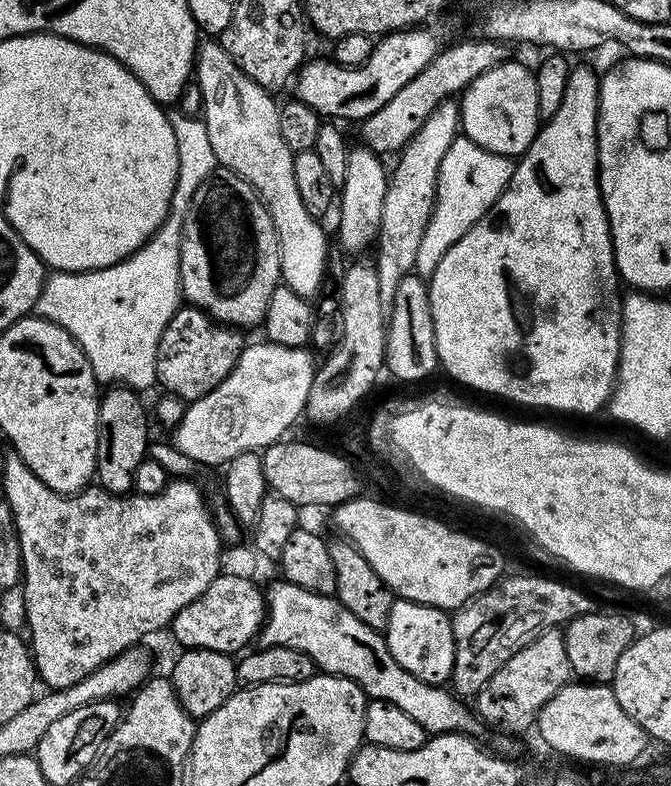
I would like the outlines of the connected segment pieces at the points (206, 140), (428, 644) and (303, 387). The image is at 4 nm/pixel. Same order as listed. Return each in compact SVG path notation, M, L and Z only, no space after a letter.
M172 112L170 119L174 138L178 142L178 178L172 195L172 211L168 213L163 226L127 260L109 268L99 268L93 272L53 271L45 279L44 289L38 298L34 312L43 320L62 326L82 346L97 381L104 386L123 386L133 390L145 390L156 384L156 355L162 330L170 322L182 304L180 291L180 235L184 229L184 219L194 190L202 186L213 172L217 171L216 155L210 146L210 134L206 134L203 119L187 116L184 112Z
M393 599L390 606L390 618L382 630L382 635L386 646L389 647L390 654L394 656L395 661L402 666L403 670L408 670L410 674L414 674L415 678L427 684L444 686L451 681L456 643L454 642L452 618L445 609L426 606L413 600Z
M263 342L264 344L249 343L240 354L240 360L230 370L230 374L210 394L191 401L185 407L184 416L175 424L171 443L175 444L182 454L186 454L197 465L220 464L227 465L238 454L243 452L260 452L283 440L289 435L292 423L299 416L305 415L308 407L310 386L316 377L317 365L312 364L312 356L307 347L287 348L281 344Z

